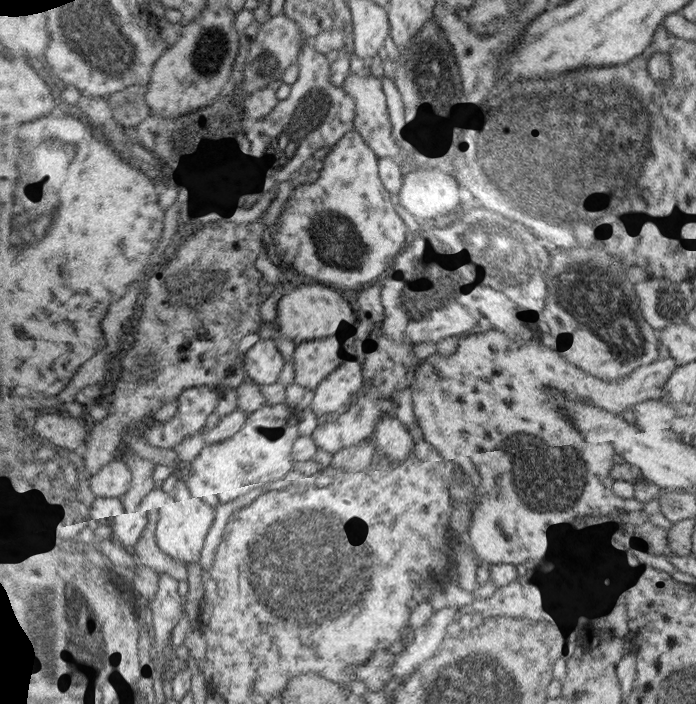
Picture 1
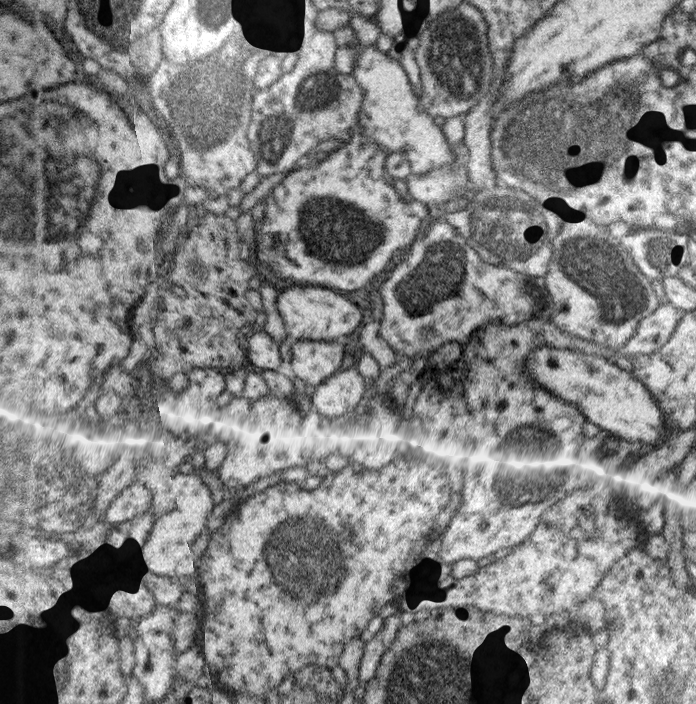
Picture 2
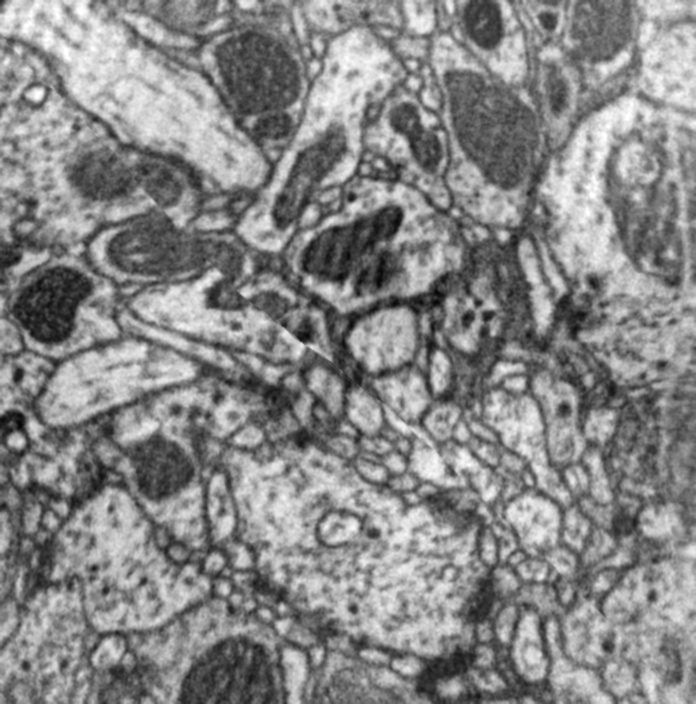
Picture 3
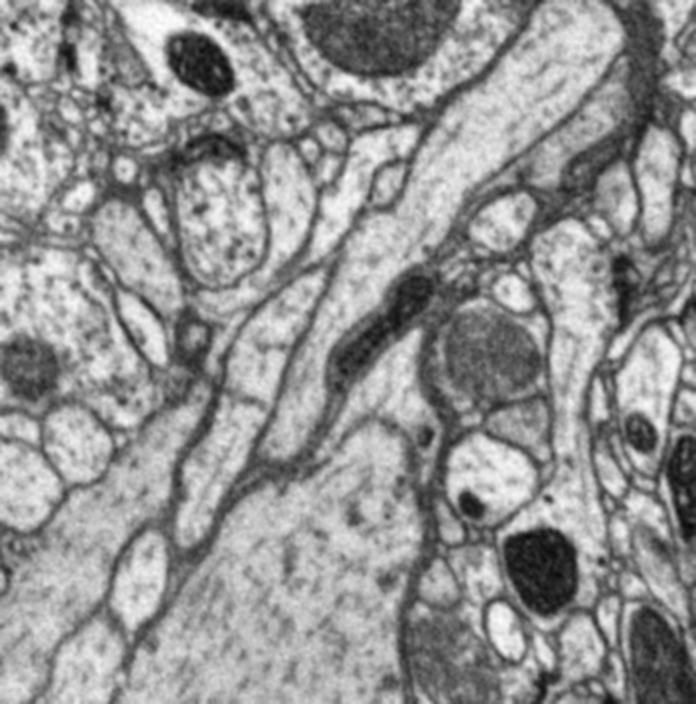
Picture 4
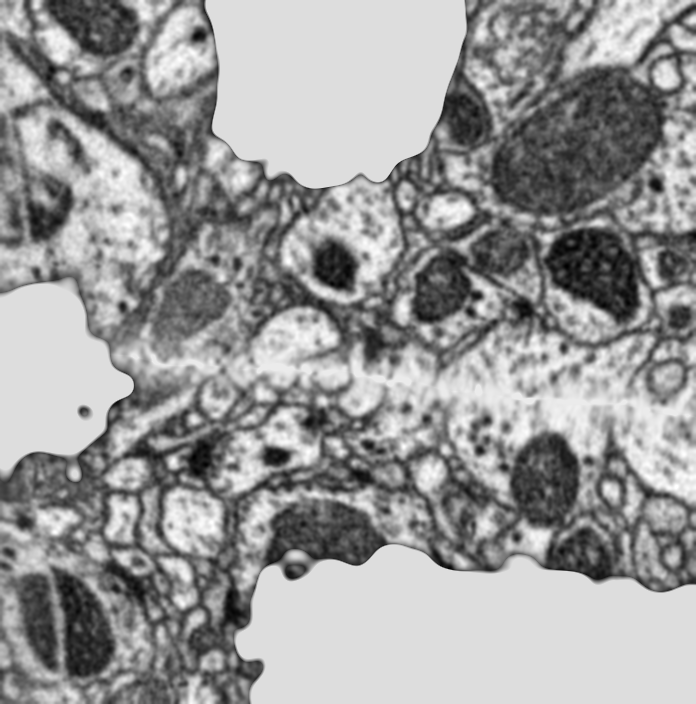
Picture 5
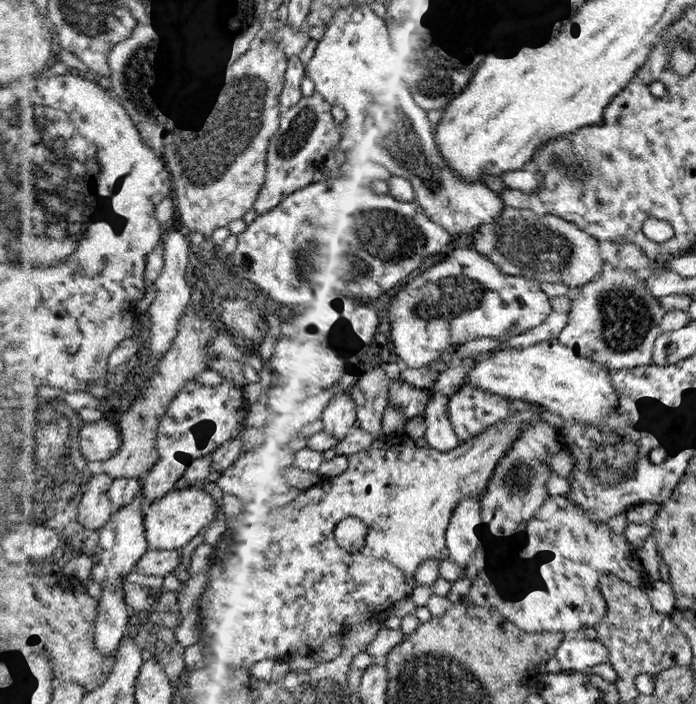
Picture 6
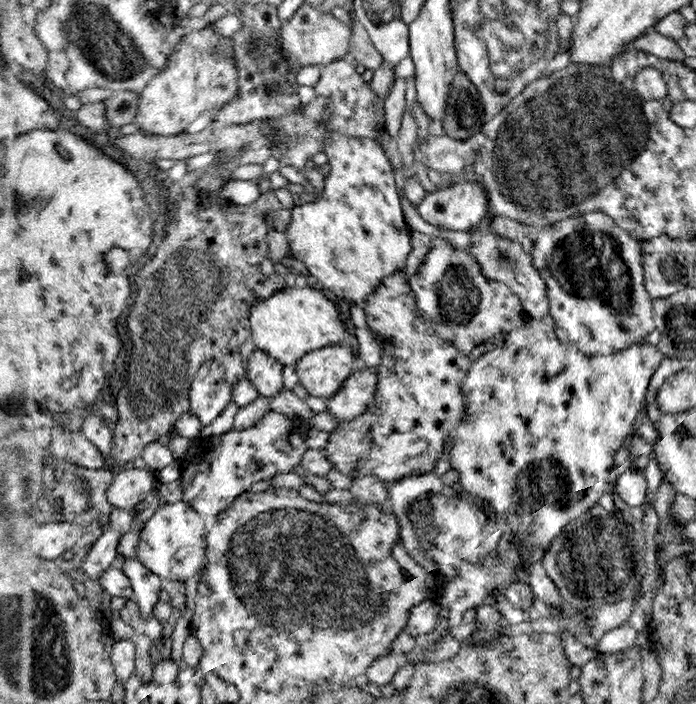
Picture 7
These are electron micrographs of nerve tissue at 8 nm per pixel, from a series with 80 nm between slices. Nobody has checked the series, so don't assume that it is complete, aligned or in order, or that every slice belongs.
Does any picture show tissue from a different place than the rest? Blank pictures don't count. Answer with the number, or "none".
4

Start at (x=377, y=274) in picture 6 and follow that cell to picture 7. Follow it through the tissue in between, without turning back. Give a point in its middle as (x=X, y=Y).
(x=344, y=243)

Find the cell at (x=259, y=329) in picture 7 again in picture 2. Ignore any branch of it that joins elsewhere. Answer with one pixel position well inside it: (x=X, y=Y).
(x=311, y=314)

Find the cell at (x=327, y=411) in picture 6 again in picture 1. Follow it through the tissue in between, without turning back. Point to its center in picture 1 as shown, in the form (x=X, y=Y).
(x=337, y=391)

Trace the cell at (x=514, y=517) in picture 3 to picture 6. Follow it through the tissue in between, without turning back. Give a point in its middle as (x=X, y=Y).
(x=175, y=521)

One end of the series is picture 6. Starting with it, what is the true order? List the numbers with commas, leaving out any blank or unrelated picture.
6, 3, 2, 1, 5, 7

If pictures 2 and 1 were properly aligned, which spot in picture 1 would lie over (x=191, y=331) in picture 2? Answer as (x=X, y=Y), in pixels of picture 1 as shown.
(x=184, y=347)

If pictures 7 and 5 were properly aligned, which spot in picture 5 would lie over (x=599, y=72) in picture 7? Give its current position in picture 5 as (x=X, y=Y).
(x=616, y=68)

